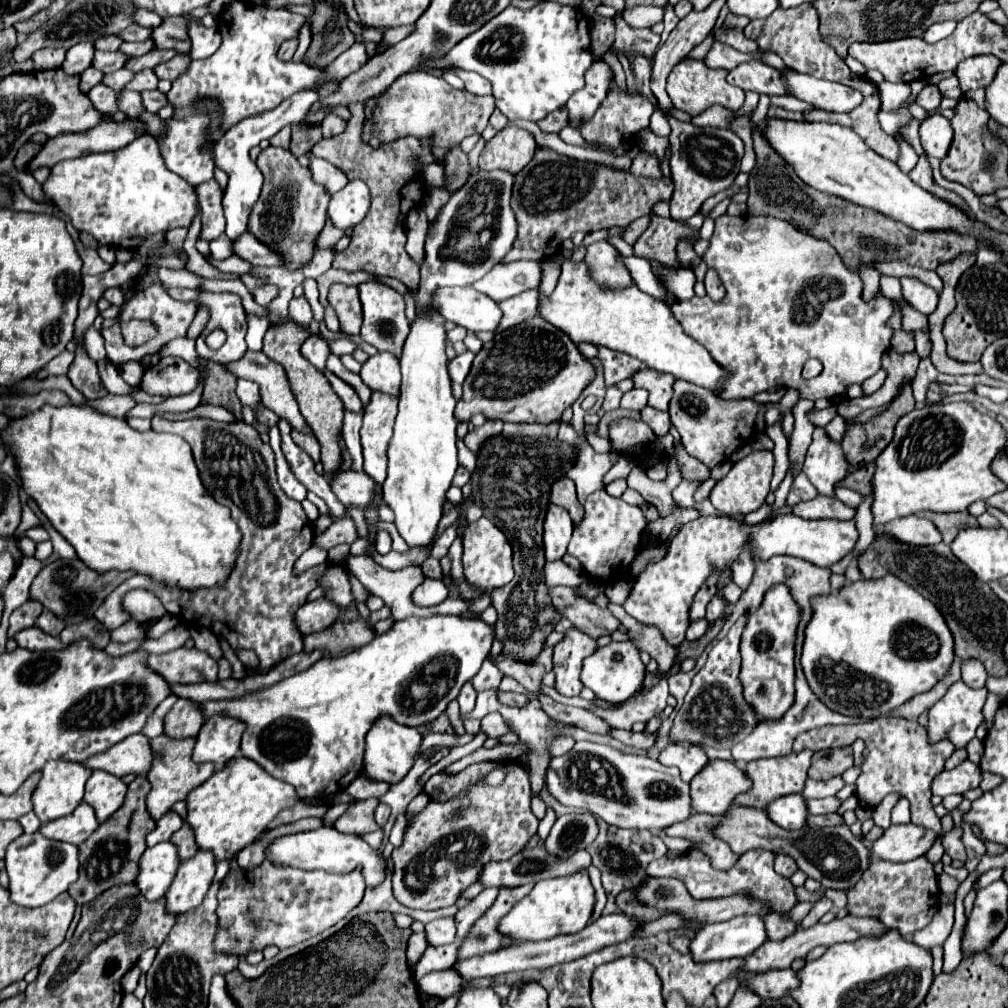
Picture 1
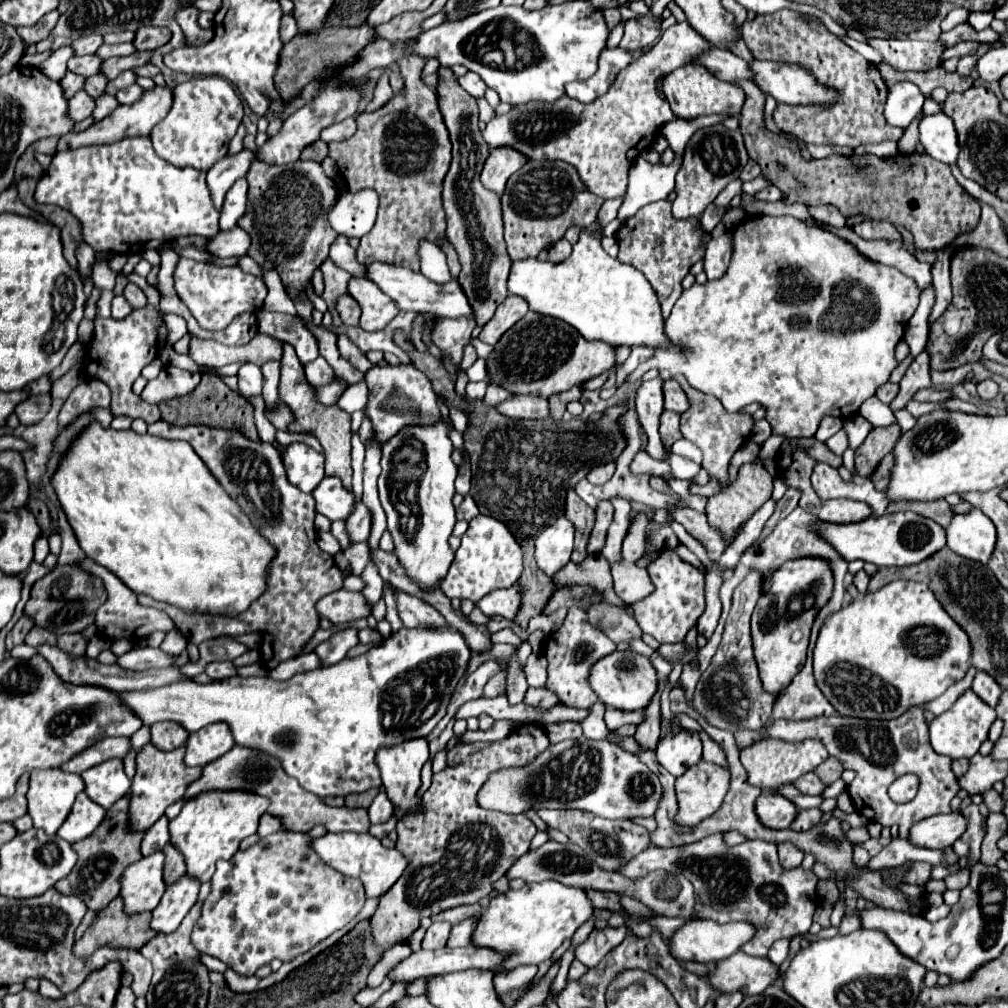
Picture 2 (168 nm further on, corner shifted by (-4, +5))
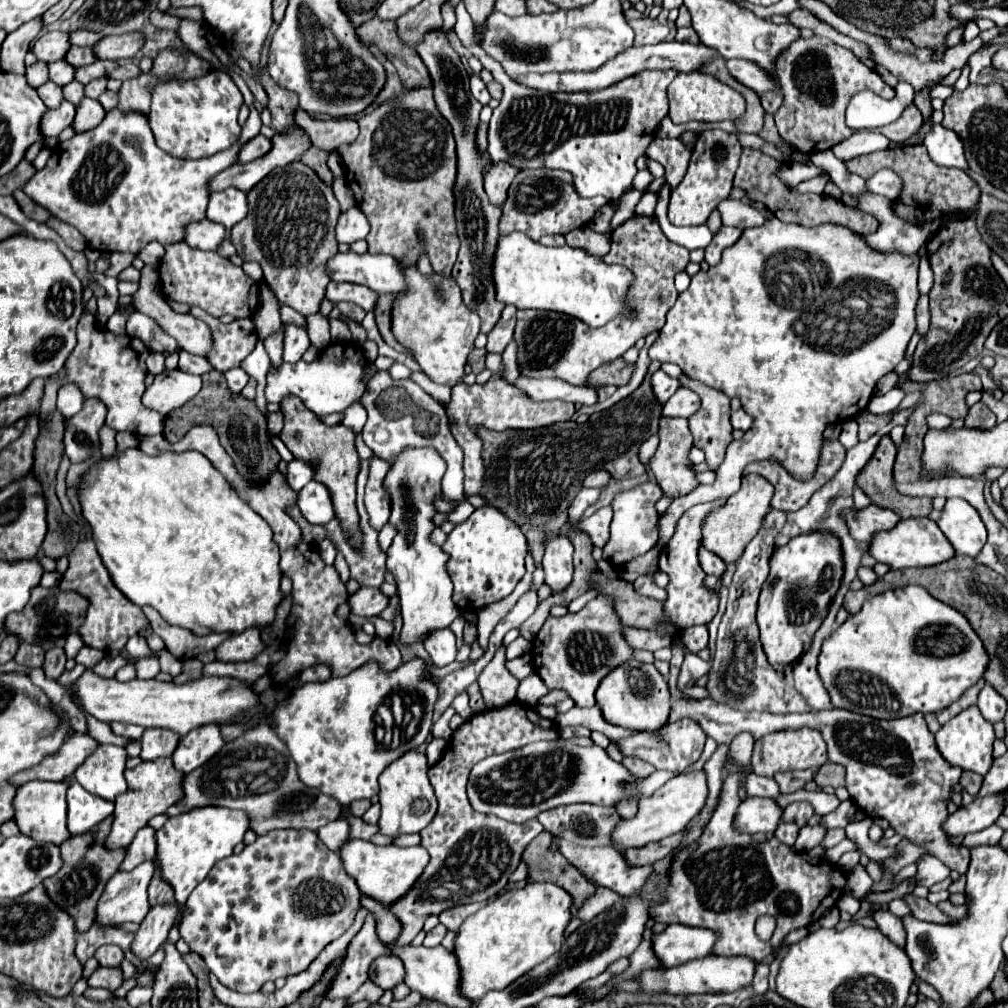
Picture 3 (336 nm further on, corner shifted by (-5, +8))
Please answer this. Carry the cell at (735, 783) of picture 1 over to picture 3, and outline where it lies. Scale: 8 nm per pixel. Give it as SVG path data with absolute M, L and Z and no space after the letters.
M705 770L679 774L669 782L665 782L651 798L641 798L637 816L631 820L621 820L613 832L613 840L621 850L625 850L629 846L643 846L647 842L677 834L689 824L689 820L693 820L693 816L697 816L697 812L701 812L707 796L709 788L705 784Z

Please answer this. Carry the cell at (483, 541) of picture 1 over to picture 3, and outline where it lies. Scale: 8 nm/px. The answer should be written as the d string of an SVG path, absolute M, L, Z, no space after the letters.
M491 506L477 508L463 524L457 524L443 550L451 554L447 570L455 586L453 602L467 612L477 612L487 604L503 600L525 574L527 540L523 532L503 512Z

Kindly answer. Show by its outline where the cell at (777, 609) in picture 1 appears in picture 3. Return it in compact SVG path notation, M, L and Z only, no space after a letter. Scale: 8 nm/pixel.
M811 532L797 536L785 546L777 548L771 558L771 574L763 584L757 608L757 624L761 630L761 644L769 664L775 672L785 672L797 658L801 658L823 618L829 604L839 590L843 576L841 544L829 532Z

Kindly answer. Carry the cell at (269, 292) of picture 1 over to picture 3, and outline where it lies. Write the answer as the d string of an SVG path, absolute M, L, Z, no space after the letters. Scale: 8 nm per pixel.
M185 242L169 244L159 266L159 274L165 298L183 302L187 306L199 306L215 318L221 318L225 314L233 318L245 318L257 310L259 284L253 278L249 278L241 270L241 266L231 264L217 252L189 248Z

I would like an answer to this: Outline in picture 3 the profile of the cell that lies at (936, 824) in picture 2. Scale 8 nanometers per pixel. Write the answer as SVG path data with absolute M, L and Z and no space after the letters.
M991 794L981 800L977 798L969 806L961 806L953 814L949 814L943 824L943 830L947 836L965 836L971 832L979 832L999 818L1003 806L1003 794Z

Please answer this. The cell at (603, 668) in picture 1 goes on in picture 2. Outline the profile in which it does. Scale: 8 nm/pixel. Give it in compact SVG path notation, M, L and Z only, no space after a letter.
M614 651L612 655L600 659L596 667L592 667L590 687L598 695L598 701L606 707L614 707L620 711L644 711L658 691L656 669L652 667L648 657L636 651Z

